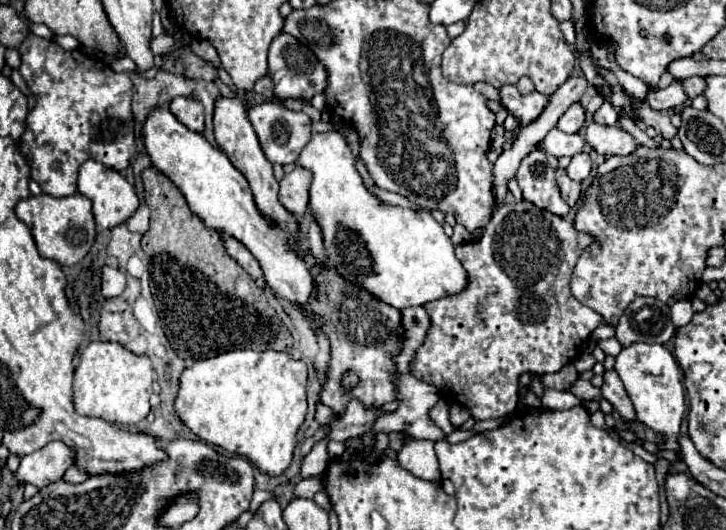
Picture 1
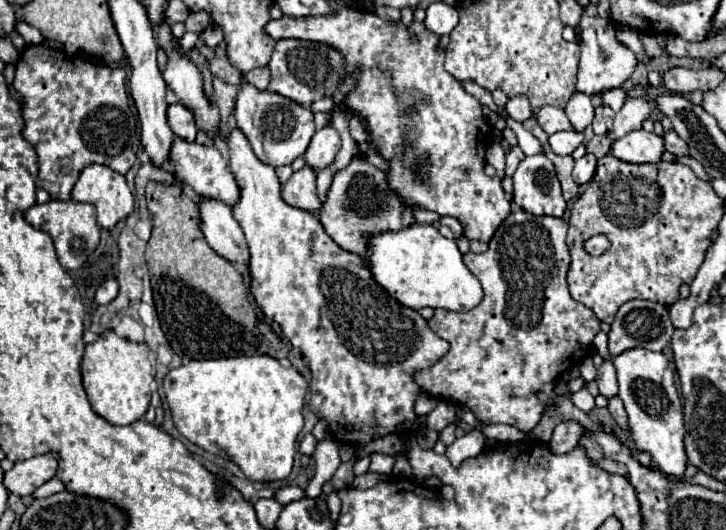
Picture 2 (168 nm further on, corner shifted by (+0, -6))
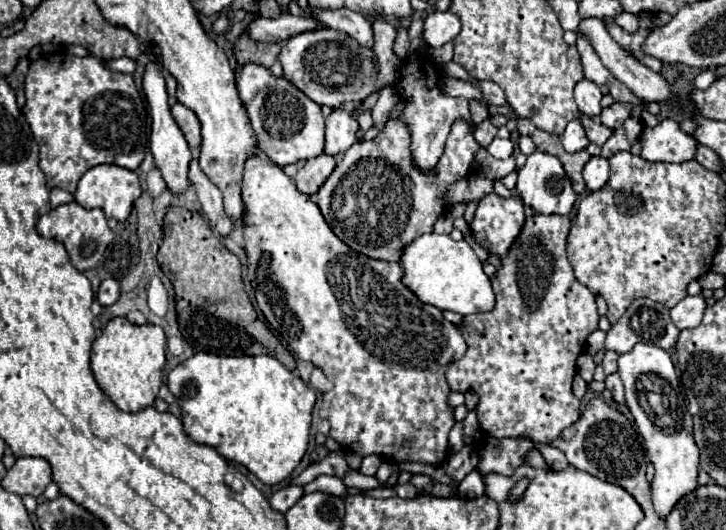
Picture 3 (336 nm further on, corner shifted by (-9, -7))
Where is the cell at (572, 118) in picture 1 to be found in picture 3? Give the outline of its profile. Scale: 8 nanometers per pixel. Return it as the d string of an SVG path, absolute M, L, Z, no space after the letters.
M579 81L575 85L575 103L579 107L579 111L587 117L595 117L601 113L601 91L593 81Z

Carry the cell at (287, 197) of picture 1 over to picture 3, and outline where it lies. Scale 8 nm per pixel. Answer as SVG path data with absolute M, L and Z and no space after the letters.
M319 155L315 159L309 159L305 163L303 169L299 169L299 173L295 175L295 185L301 193L305 195L313 195L319 191L319 187L327 181L327 177L331 175L331 171L335 169L335 157L329 155Z

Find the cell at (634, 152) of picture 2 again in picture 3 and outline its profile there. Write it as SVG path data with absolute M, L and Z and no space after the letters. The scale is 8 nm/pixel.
M665 119L657 127L645 127L641 137L641 157L647 161L683 163L691 161L697 149L697 139L679 129L679 123Z

